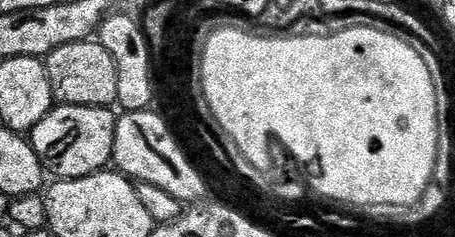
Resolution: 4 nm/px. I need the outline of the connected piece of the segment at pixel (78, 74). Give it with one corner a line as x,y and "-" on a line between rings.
91,38
72,42
68,46
60,46
44,57
48,70
48,82
52,82
52,94
58,104
72,106
92,106
93,108
109,108
117,105
116,94
116,62
108,50

